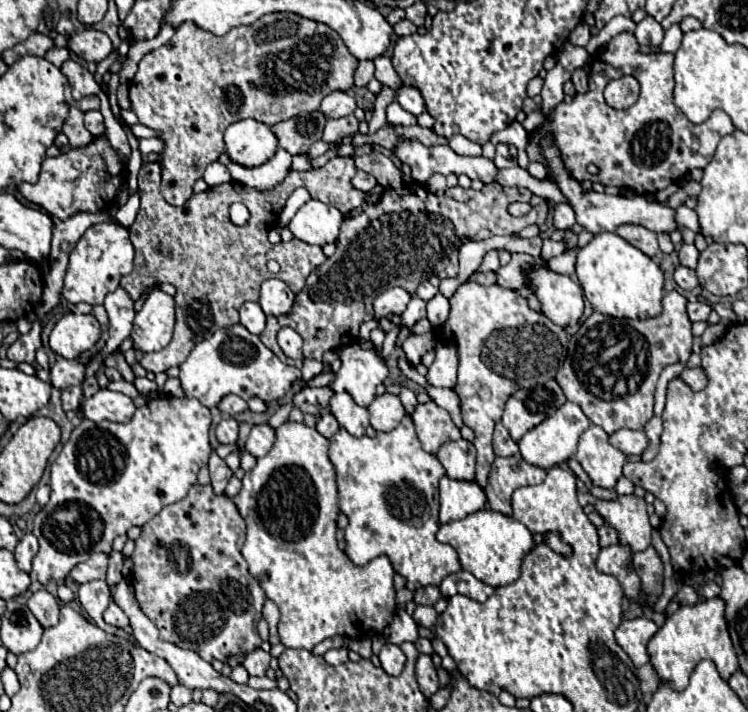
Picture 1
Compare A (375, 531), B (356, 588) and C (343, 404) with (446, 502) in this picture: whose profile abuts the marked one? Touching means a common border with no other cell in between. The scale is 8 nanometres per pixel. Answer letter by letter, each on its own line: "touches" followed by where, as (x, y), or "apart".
A: touches (438, 499)
B: apart
C: apart

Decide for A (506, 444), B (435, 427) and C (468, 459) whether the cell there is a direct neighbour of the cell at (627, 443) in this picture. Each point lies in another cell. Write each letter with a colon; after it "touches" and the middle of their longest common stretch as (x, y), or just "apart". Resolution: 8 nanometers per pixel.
A: apart
B: apart
C: apart

